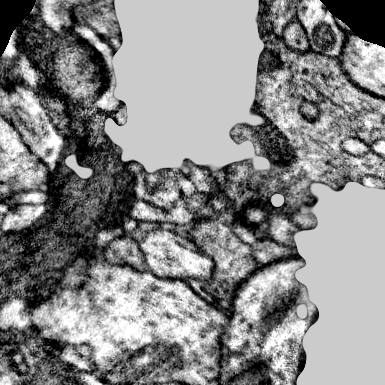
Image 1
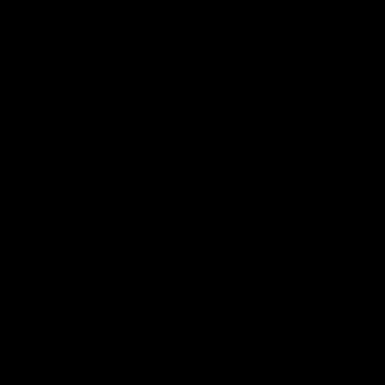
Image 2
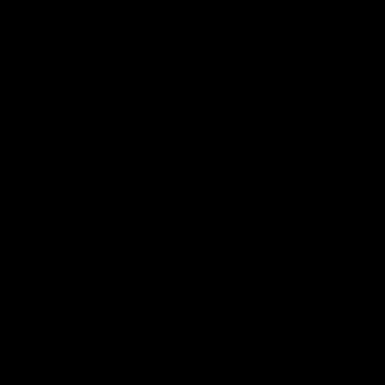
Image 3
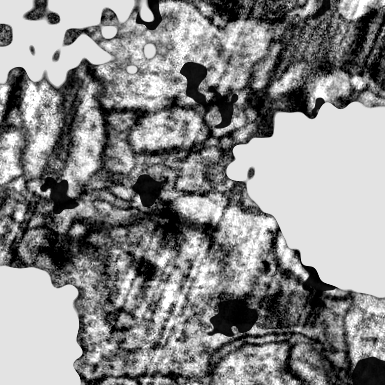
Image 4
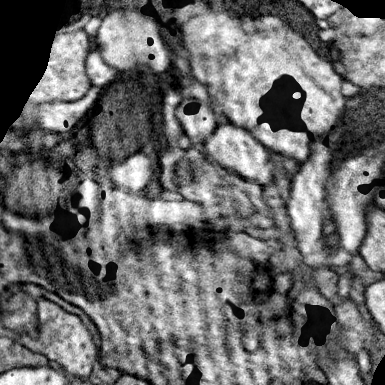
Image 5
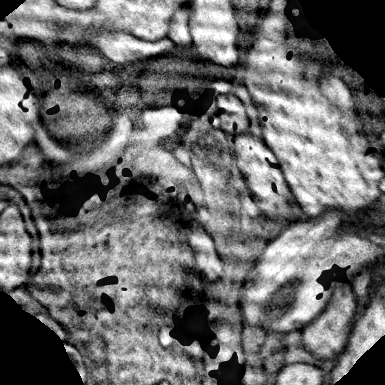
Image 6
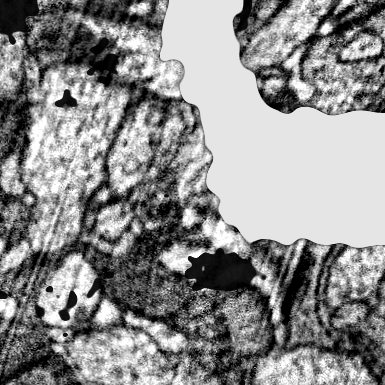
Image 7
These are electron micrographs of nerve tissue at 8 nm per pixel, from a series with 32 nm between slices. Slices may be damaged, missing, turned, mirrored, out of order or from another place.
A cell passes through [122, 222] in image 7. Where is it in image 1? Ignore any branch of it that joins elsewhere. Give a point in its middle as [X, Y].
[122, 250]

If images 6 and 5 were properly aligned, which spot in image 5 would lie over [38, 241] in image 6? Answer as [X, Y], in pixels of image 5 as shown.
[87, 315]

